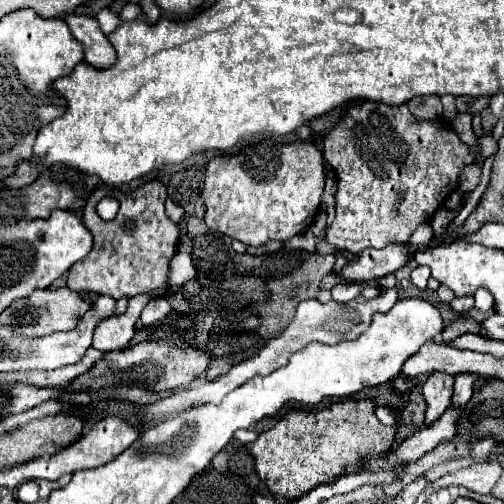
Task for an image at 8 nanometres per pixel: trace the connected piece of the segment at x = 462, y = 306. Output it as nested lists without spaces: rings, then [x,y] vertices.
[[[467,295],[467,297],[457,297],[457,299],[451,301],[451,307],[453,307],[453,311],[457,311],[457,313],[467,313],[467,311],[473,309],[473,297],[471,297],[471,295]]]

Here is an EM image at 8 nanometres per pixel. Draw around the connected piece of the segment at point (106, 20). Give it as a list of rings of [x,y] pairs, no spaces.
[[[101,9],[101,11],[97,13],[97,21],[99,21],[101,31],[103,31],[105,35],[113,33],[113,31],[115,31],[115,29],[121,25],[119,17],[117,17],[113,11],[109,11],[109,9]]]

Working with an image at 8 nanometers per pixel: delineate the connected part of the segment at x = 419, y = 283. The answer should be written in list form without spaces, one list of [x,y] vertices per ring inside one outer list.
[[[423,265],[415,267],[413,273],[411,273],[411,281],[413,281],[413,285],[419,287],[419,289],[427,289],[427,281],[429,281],[429,277],[431,277],[431,273],[429,273],[429,269],[423,267]]]

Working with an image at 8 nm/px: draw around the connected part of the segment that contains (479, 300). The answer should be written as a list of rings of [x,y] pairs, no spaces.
[[[479,289],[475,293],[475,307],[481,311],[493,311],[493,295],[487,289]]]

